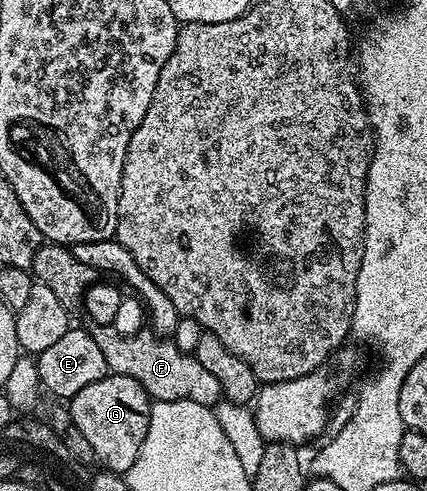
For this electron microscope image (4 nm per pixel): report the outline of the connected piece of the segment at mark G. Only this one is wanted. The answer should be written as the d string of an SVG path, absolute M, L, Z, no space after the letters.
M108 373L100 381L80 389L69 400L68 410L76 429L84 433L84 441L92 445L94 458L107 471L125 473L138 460L140 445L148 433L151 397L132 377Z

